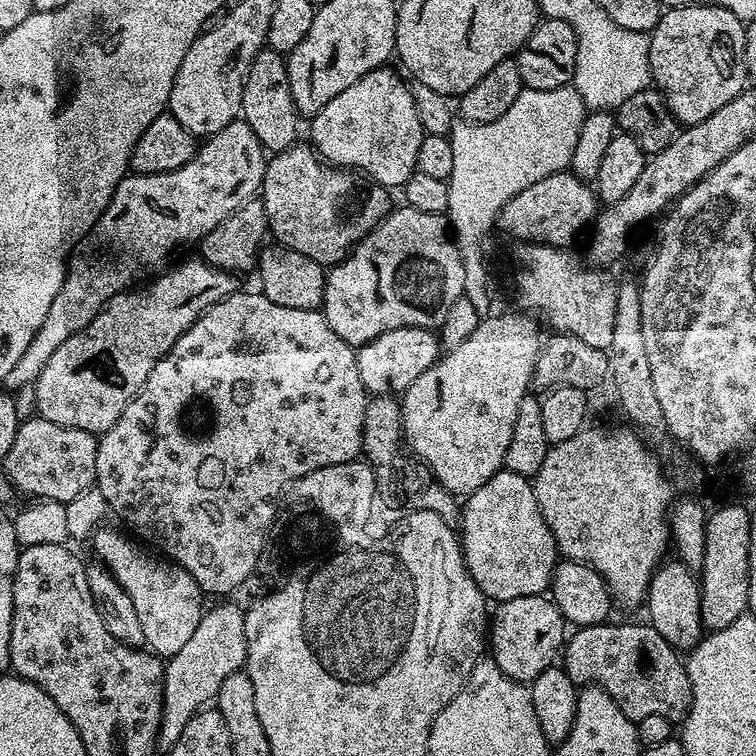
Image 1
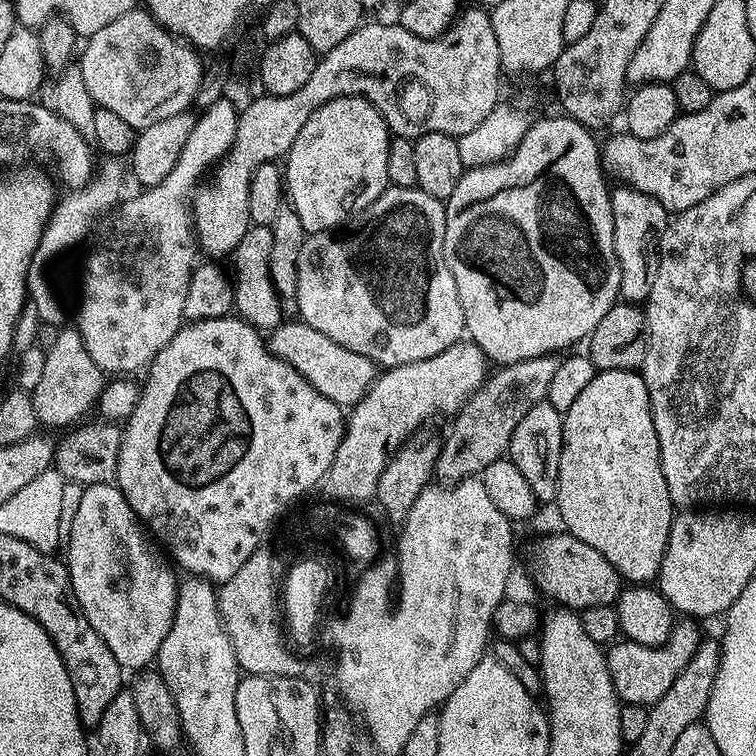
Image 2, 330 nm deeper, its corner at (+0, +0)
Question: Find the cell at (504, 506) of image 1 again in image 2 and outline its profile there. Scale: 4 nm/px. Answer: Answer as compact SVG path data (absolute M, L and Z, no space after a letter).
M559 530L548 536L536 548L536 572L540 575L540 584L550 599L557 605L573 610L594 606L615 605L622 591L622 577L594 550L586 546L568 531Z

